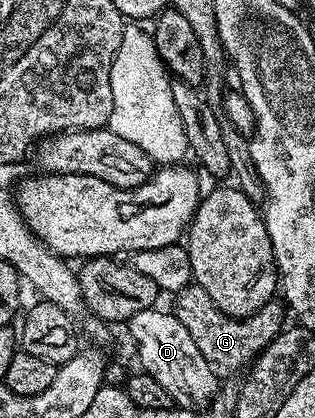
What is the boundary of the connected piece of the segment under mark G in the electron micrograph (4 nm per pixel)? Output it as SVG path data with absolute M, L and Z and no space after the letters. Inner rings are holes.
M194 284L186 286L184 290L178 291L174 298L175 318L181 320L181 324L185 324L189 336L193 336L197 348L201 348L201 356L205 356L205 360L220 376L231 374L234 370L242 371L248 364L254 363L259 357L260 350L264 350L285 326L285 321L283 322L285 306L279 300L267 302L248 318L231 318L225 312L221 312L221 308L213 304L213 300L209 300L209 292L205 292L205 288L200 286Z

